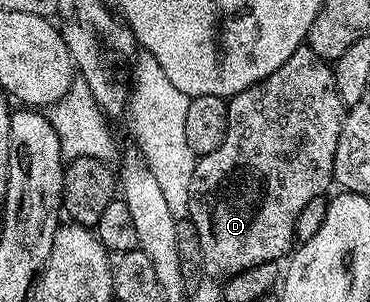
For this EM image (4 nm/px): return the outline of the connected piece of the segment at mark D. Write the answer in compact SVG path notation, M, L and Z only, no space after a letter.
M307 45L298 48L290 57L290 61L286 61L286 65L274 69L274 73L270 73L270 77L250 85L250 89L246 89L242 93L233 95L231 99L227 100L227 105L226 141L222 141L222 145L218 145L218 149L214 149L214 153L197 158L194 177L190 181L190 209L188 210L188 218L198 229L198 237L202 241L204 274L211 278L213 275L217 281L229 279L232 275L252 269L254 265L262 265L266 261L283 260L293 250L294 244L297 242L296 222L298 215L302 213L302 209L306 209L307 203L315 195L324 195L327 192L327 187L333 186L334 153L338 149L338 137L342 133L346 114L344 102L340 100L340 94L336 88L336 73L333 64L329 60L318 57L318 53L314 53L314 49L310 49Z

